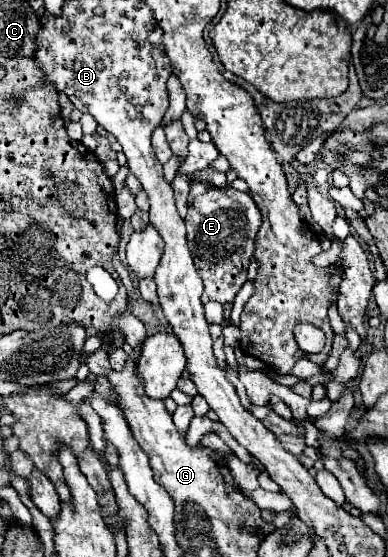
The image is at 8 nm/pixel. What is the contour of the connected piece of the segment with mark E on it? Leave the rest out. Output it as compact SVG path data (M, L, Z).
M191 181L187 207L187 243L205 287L201 301L217 301L221 305L233 303L235 295L247 281L247 267L255 251L257 231L261 227L261 211L249 193L235 191L231 185L219 189L207 181Z

